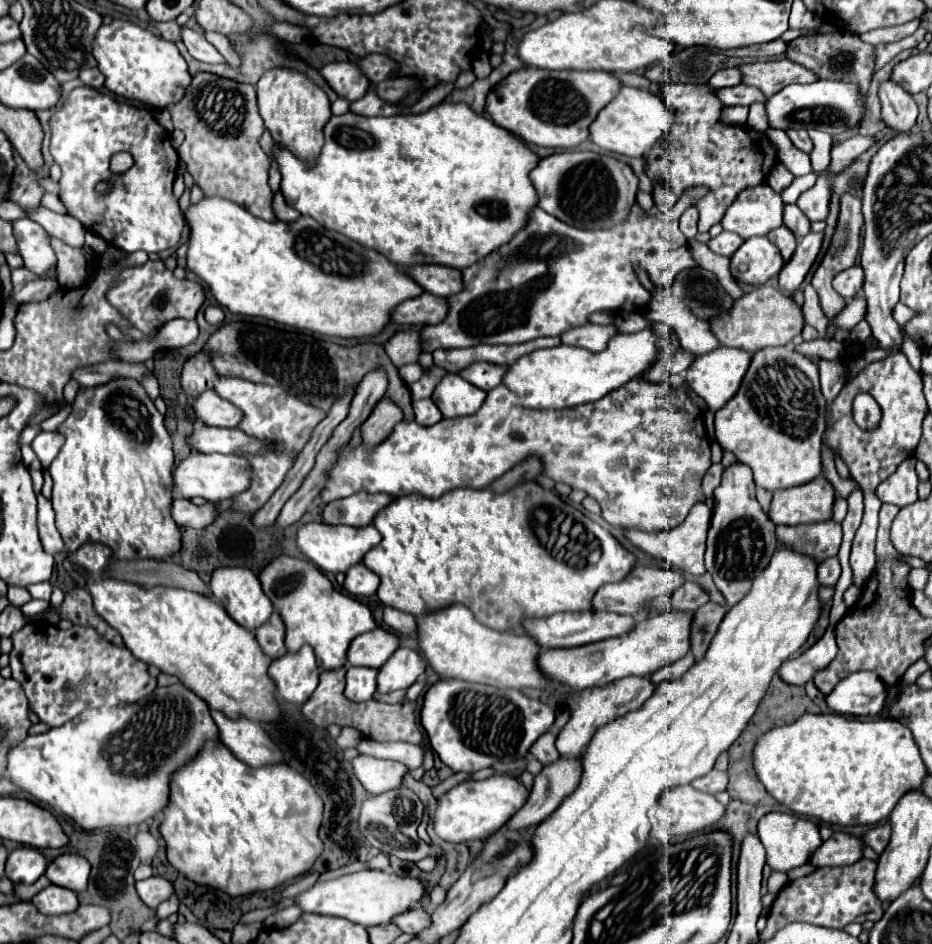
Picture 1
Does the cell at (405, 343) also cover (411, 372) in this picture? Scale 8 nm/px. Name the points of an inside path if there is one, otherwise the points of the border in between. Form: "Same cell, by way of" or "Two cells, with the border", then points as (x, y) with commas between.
Two cells, with the border (398, 369), (401, 369), (403, 366), (406, 366), (407, 364), (418, 362)

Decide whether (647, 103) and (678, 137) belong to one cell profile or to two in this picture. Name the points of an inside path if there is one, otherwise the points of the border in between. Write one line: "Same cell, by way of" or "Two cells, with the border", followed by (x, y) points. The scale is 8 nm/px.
Two cells, with the border (643, 158), (672, 128), (673, 113), (667, 108), (659, 93)

